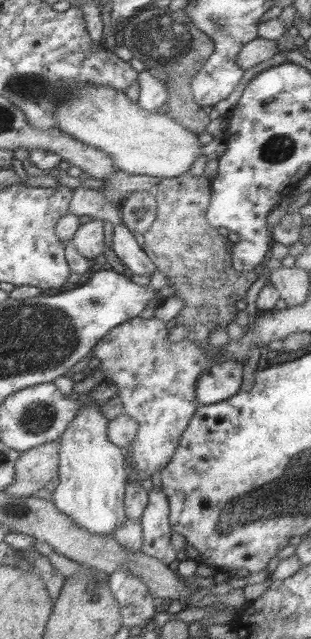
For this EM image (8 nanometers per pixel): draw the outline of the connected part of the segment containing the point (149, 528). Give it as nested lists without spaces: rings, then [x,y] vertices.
[[[159,487],[148,492],[148,503],[141,518],[143,547],[141,552],[161,560],[166,565],[181,555],[171,545],[170,502]]]

